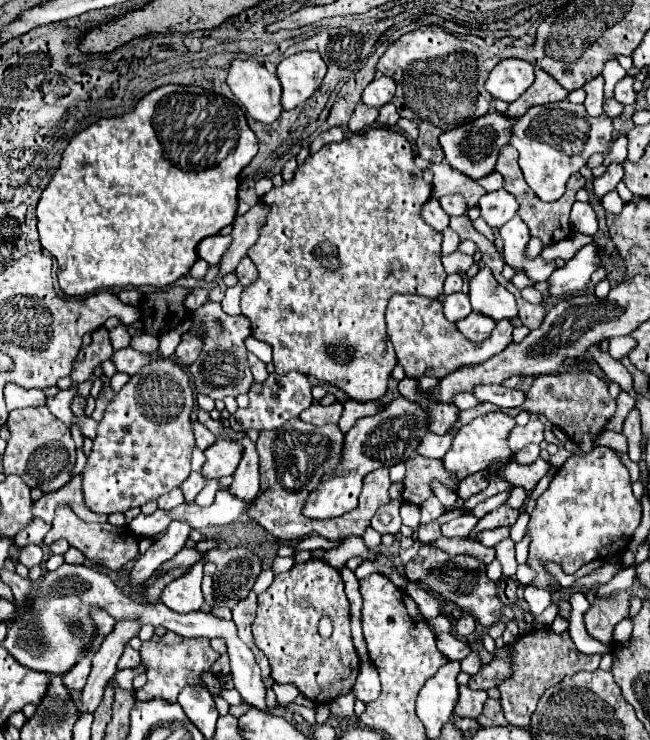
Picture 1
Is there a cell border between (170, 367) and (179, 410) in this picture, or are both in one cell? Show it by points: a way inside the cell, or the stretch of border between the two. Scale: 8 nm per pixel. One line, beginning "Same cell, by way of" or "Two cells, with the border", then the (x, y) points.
Same cell, by way of (163, 391)

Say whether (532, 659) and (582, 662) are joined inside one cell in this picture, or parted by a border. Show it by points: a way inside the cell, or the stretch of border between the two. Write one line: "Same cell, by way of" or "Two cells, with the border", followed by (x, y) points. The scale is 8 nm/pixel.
Same cell, by way of (575, 667)

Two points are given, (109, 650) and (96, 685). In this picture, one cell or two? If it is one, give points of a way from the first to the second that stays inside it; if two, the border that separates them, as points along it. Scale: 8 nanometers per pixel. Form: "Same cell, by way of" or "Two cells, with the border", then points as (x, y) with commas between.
Same cell, by way of (98, 673)

